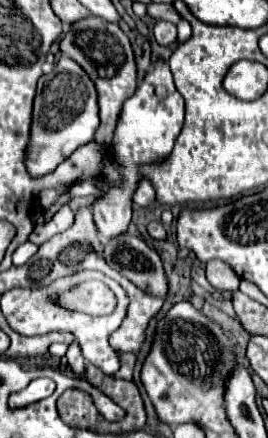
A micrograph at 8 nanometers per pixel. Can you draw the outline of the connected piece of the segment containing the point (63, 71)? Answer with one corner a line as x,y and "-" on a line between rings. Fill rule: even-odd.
61,58
53,68
53,78
49,82
49,74
39,78
37,94
33,102
33,118
31,118
31,136
29,146
25,150
25,166
31,178
41,178
51,174
73,150
81,144
93,140
97,128
97,92
89,76
71,60

